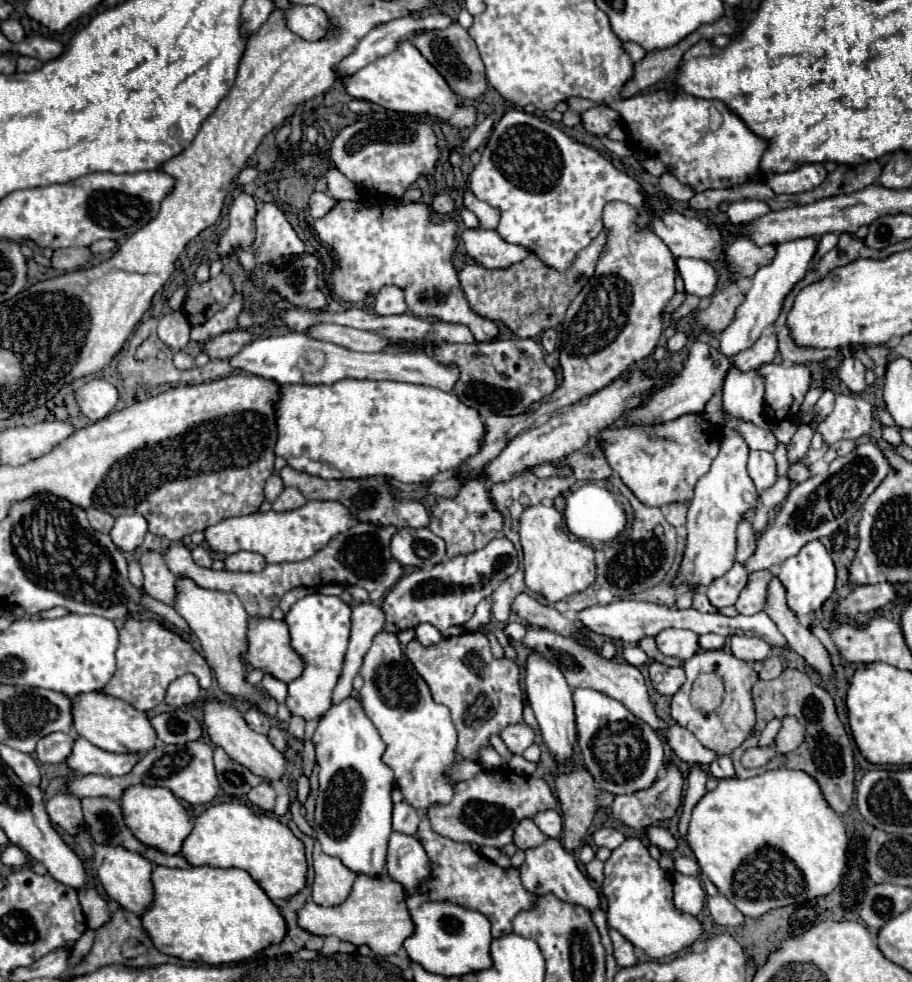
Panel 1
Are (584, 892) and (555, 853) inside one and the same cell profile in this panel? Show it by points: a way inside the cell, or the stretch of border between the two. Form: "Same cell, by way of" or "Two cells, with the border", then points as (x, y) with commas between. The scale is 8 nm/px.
Same cell, by way of (573, 889)

